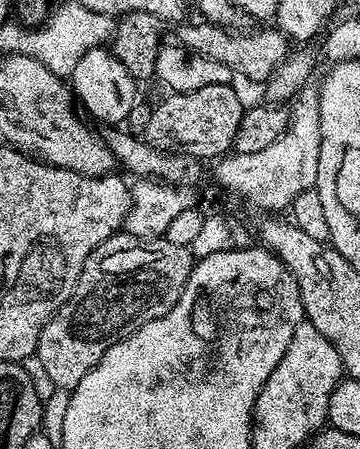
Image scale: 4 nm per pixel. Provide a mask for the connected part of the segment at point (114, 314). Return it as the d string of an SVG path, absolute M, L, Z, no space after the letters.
M127 232L111 234L102 245L94 248L82 268L82 276L74 288L72 298L42 328L36 345L35 357L50 375L57 390L71 392L76 385L102 360L102 356L114 344L126 336L138 332L150 320L158 320L178 304L186 288L186 280L194 265L191 249L178 244L170 244L165 238L136 238Z

